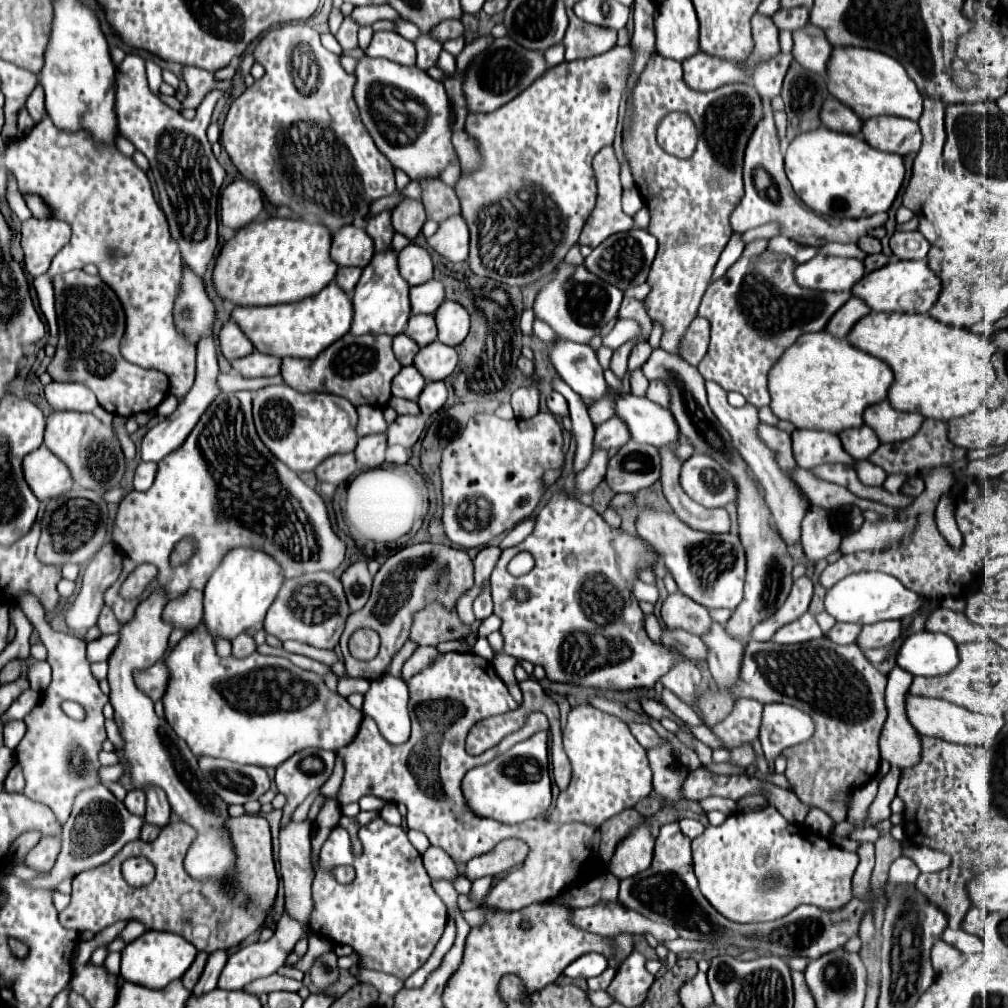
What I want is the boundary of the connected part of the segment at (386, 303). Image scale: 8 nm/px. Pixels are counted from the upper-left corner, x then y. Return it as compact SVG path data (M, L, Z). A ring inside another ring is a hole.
M383 251L377 253L371 263L363 269L363 279L359 279L359 287L353 291L353 323L351 333L363 335L363 333L385 333L385 335L399 335L405 331L409 321L411 305L409 305L409 285L403 281L403 277L397 271L397 253Z

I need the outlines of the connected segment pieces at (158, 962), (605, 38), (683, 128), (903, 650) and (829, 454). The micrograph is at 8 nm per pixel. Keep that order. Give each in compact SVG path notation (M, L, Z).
M145 931L141 937L131 941L123 949L121 977L149 989L161 989L161 987L167 987L173 979L181 979L183 973L191 967L195 955L197 955L197 949L181 935L163 933L163 931Z
M571 7L567 9L569 9L569 27L563 39L565 61L589 59L589 57L601 55L609 51L611 47L615 47L617 31L607 31L605 27L583 23L583 19L575 17Z
M669 113L667 119L659 123L657 143L675 157L691 157L697 147L697 129L691 123L691 117L683 113Z
M911 633L897 651L897 665L911 675L935 677L953 671L959 663L957 645L945 633Z
M795 429L791 433L795 463L803 469L815 469L825 463L843 463L855 467L855 459L847 455L839 443L839 437L827 431Z

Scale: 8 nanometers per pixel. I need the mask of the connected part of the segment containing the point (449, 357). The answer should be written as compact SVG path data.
M433 341L419 349L413 365L427 381L443 381L453 373L457 365L457 351L449 345Z

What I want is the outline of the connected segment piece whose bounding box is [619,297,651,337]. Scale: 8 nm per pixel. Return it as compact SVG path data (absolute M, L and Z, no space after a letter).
M625 297L623 303L621 303L621 309L619 309L619 317L625 317L625 319L627 319L627 317L629 317L629 319L637 319L637 321L641 323L645 335L649 337L649 333L651 333L651 319L649 319L649 315L645 313L645 307L643 307L641 301L631 299L631 297Z

